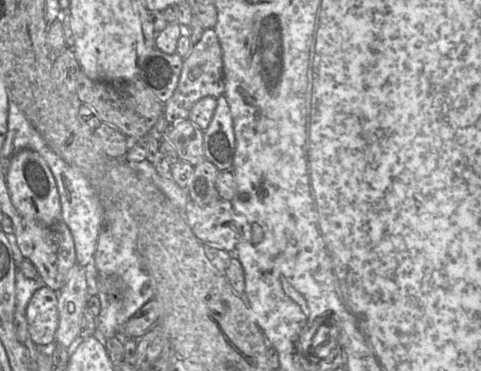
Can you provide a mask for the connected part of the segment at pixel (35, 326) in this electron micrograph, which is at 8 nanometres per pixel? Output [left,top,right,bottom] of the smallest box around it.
[26,285,58,346]

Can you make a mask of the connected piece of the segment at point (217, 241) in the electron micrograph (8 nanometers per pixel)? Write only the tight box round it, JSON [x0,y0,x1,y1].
[185,199,242,253]

